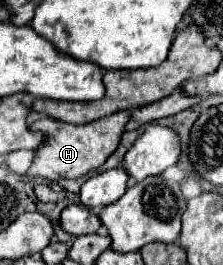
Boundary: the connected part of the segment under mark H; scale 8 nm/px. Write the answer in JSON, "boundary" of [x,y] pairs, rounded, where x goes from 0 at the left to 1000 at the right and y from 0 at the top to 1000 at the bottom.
{"boundary":[[[538,415],[511,423],[475,445],[422,453],[404,468],[296,468],[242,445],[188,445],[152,460],[135,483],[197,498],[197,536],[170,551],[161,596],[143,626],[126,634],[117,664],[126,672],[215,672],[215,679],[260,679],[260,672],[359,672],[395,657],[404,642],[448,634],[475,596],[529,558],[538,521],[565,491],[565,460],[583,453],[583,415]]]}

